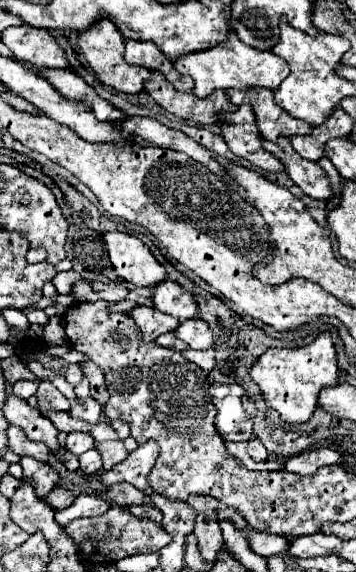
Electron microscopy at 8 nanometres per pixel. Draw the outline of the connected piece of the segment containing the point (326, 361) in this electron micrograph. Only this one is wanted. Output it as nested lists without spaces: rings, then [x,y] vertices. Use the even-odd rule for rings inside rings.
[[[321,332],[309,346],[301,348],[267,348],[251,366],[251,378],[261,388],[265,402],[281,414],[283,422],[299,424],[311,418],[317,396],[323,386],[337,384],[337,354],[329,332]]]

